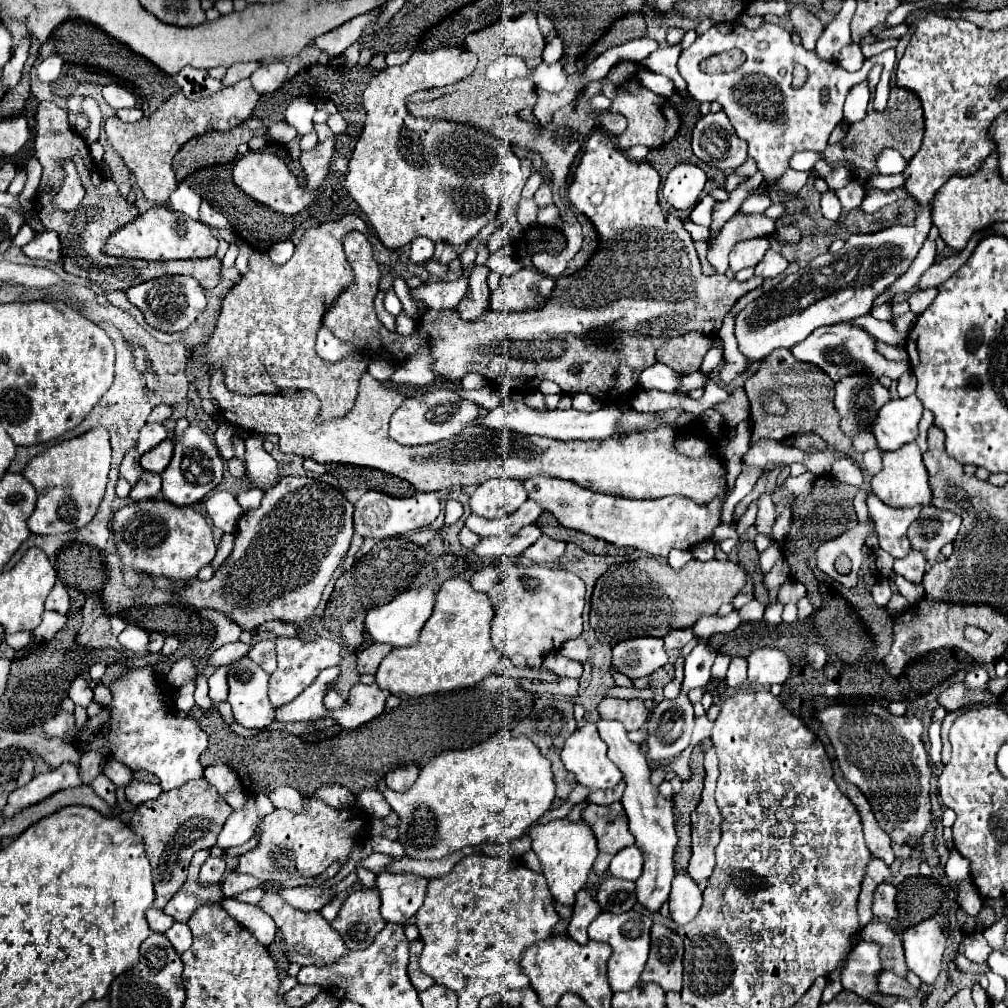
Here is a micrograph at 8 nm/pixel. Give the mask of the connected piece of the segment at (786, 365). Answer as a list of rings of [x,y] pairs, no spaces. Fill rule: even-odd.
[[[778,349],[778,351],[772,351],[764,361],[760,361],[758,369],[748,377],[744,389],[752,405],[751,410],[755,410],[750,445],[758,443],[760,439],[782,441],[784,437],[792,437],[798,433],[816,433],[828,443],[830,449],[852,453],[850,437],[840,429],[838,411],[834,409],[834,381],[822,369],[798,371],[798,367],[800,363],[790,355],[788,349]],[[790,363],[794,363],[796,371],[790,371]],[[764,389],[774,389],[782,399],[786,399],[784,403],[788,405],[788,413],[784,417],[764,412],[763,402],[757,399],[762,397]]]

